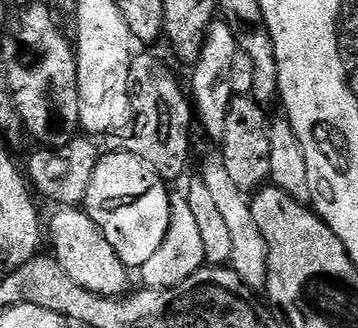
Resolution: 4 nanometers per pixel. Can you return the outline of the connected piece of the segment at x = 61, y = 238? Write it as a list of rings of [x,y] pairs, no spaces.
[[[58,207],[53,217],[47,220],[47,240],[53,243],[52,255],[63,266],[67,278],[88,292],[97,292],[100,296],[120,296],[130,287],[130,269],[111,250],[111,242],[103,238],[103,230],[80,207]]]

